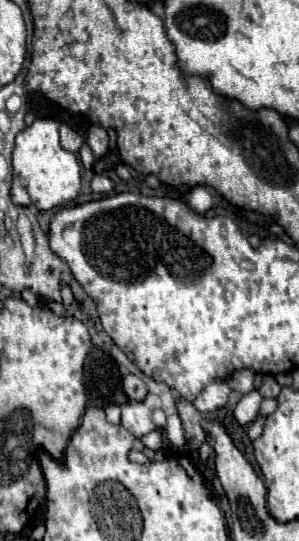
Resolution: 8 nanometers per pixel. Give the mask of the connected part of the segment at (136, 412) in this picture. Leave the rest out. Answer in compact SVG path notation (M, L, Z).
M137 401L121 405L121 425L135 437L143 437L155 429L155 423L151 419L151 409L145 407L145 403Z

